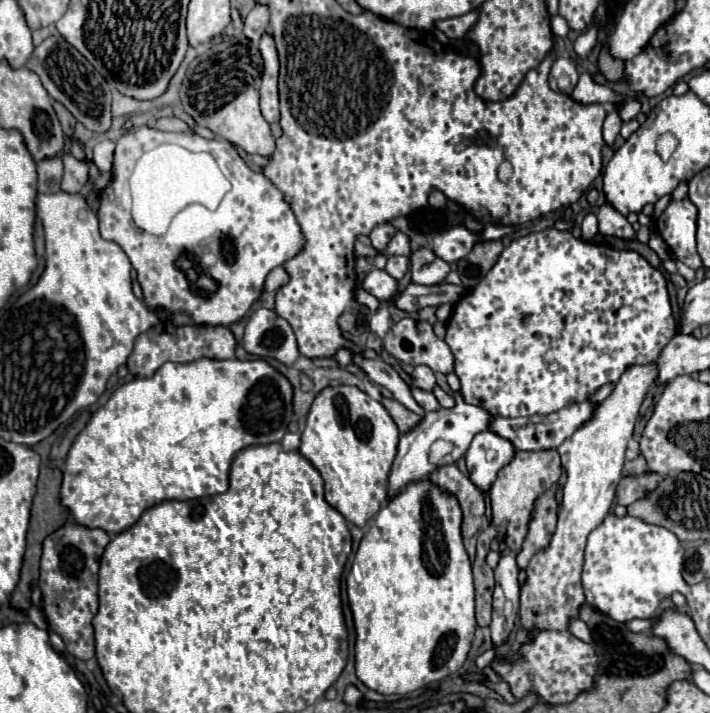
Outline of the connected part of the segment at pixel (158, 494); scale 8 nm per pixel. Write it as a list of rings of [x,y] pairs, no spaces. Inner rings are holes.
[[[199,358],[189,364],[177,364],[177,362],[165,362],[151,378],[135,378],[113,392],[113,396],[107,400],[105,406],[101,406],[89,424],[81,430],[81,434],[75,438],[69,456],[63,466],[63,486],[61,486],[61,500],[63,504],[73,512],[73,518],[77,524],[89,526],[89,528],[103,528],[109,534],[119,534],[133,526],[143,510],[163,502],[163,500],[191,500],[201,496],[215,496],[229,488],[229,466],[235,458],[235,454],[247,446],[253,444],[271,444],[281,442],[281,438],[287,432],[287,426],[293,418],[293,388],[291,382],[277,372],[269,362],[265,360],[211,360],[211,358]]]

